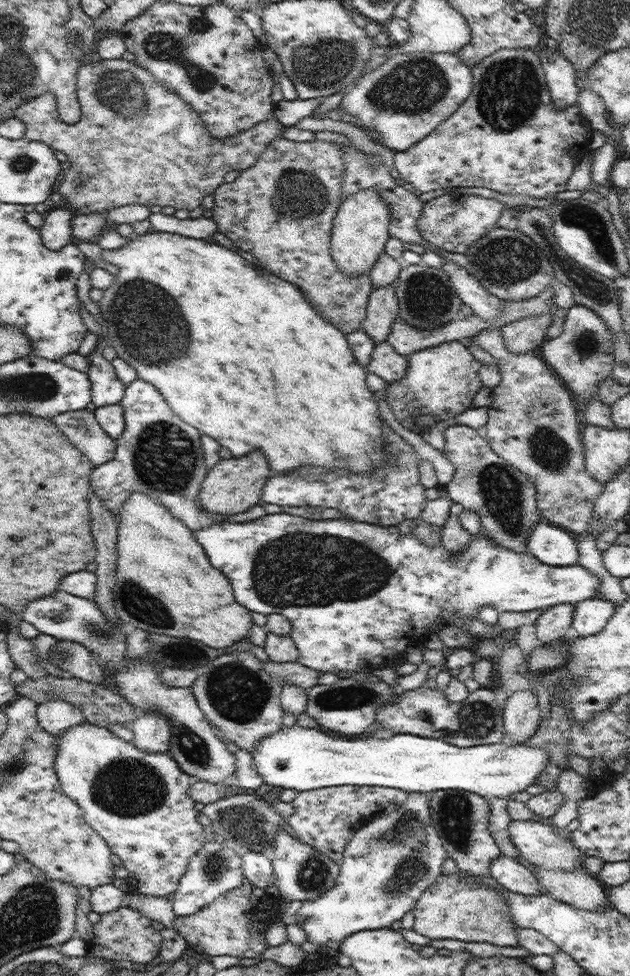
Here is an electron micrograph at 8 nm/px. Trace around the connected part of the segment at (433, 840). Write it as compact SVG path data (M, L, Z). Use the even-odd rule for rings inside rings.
M410 793L408 800L406 800L398 810L374 819L372 822L366 824L366 826L354 831L353 836L345 846L343 861L340 864L340 872L336 886L331 886L331 888L316 900L302 900L302 906L296 913L298 920L295 924L302 926L302 929L306 934L306 940L310 940L316 944L320 944L321 946L325 946L326 942L344 941L344 938L348 938L348 936L351 936L356 932L377 930L378 928L390 928L390 924L392 924L394 920L400 920L406 912L413 910L416 906L417 900L422 896L422 893L436 880L436 878L438 878L438 876L441 875L440 868L442 868L444 860L448 857L446 849L441 845L441 840L439 839L435 828L432 826L432 817L430 806L428 806L428 798L429 796L422 796L422 794Z

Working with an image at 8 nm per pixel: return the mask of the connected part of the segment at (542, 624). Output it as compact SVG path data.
M564 603L541 611L535 622L537 637L544 643L558 641L571 634L575 604Z

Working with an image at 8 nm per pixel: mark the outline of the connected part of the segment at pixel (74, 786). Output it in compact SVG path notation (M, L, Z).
M82 722L56 738L59 744L54 766L61 790L80 807L88 826L121 858L129 872L128 892L155 897L165 897L174 892L179 880L186 874L190 859L206 843L204 827L197 817L200 812L188 796L194 778L164 752L144 752L132 741L118 738L107 728Z

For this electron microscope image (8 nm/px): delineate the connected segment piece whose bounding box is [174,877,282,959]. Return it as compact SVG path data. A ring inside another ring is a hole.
M243 878L238 888L230 889L216 897L210 904L202 907L198 912L188 916L177 916L174 928L190 944L198 944L204 953L212 957L229 954L236 958L257 958L261 957L266 948L265 933L268 925L273 920L273 906L281 904L279 895L268 895L261 897L256 902L256 912L254 906L250 906L250 896L254 885L246 878ZM255 924L264 926L264 932L256 932L253 928Z

